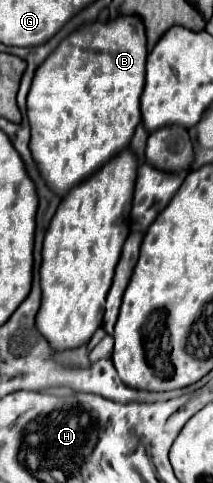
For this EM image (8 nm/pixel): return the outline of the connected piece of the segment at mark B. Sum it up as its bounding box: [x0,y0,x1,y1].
[28,16,146,194]

